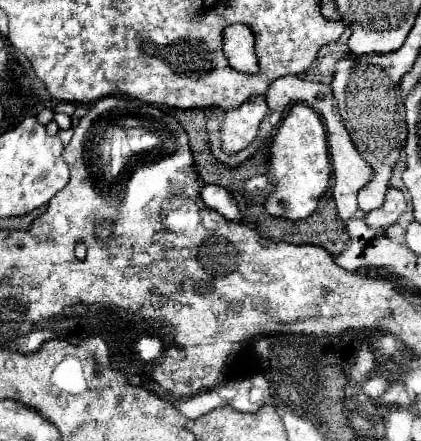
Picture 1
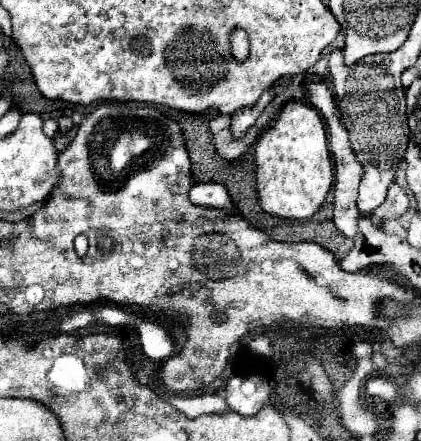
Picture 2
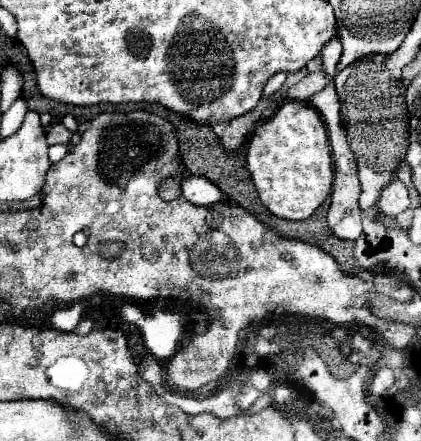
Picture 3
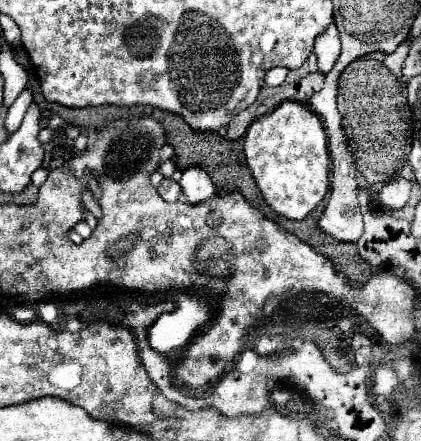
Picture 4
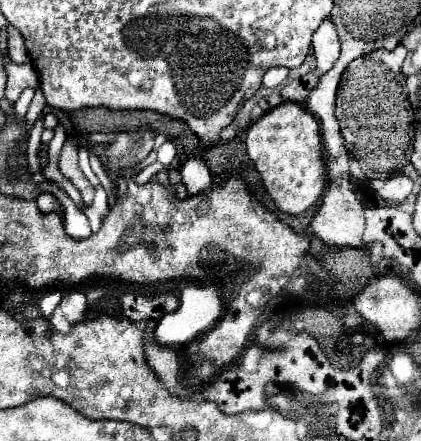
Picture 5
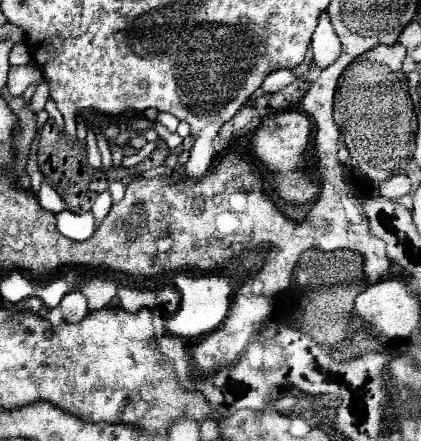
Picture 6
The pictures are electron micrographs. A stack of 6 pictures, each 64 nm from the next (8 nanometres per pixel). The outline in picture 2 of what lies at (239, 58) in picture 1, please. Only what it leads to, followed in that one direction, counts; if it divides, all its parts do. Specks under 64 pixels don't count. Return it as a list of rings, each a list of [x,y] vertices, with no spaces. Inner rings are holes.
[[[234,30],[232,32],[232,52],[238,54],[240,60],[248,56],[248,38],[246,38],[244,30]]]

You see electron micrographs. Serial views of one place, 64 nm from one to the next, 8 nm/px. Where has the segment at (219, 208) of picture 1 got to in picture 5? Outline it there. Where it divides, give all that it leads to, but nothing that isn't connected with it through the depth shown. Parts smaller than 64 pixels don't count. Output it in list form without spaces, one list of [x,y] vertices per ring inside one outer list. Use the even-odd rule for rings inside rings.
[[[194,154],[180,168],[182,184],[186,186],[186,190],[190,194],[198,194],[200,190],[204,190],[204,188],[208,188],[212,184],[212,174],[210,174],[208,164],[206,164],[206,160],[202,156],[204,154]]]

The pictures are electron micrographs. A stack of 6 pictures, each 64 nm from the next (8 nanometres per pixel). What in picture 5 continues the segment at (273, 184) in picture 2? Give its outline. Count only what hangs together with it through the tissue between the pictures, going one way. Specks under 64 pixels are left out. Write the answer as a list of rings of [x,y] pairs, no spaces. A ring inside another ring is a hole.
[[[284,104],[252,122],[246,136],[246,148],[248,156],[260,172],[270,198],[282,212],[302,214],[322,196],[326,170],[322,158],[320,128],[316,118],[304,106]]]

